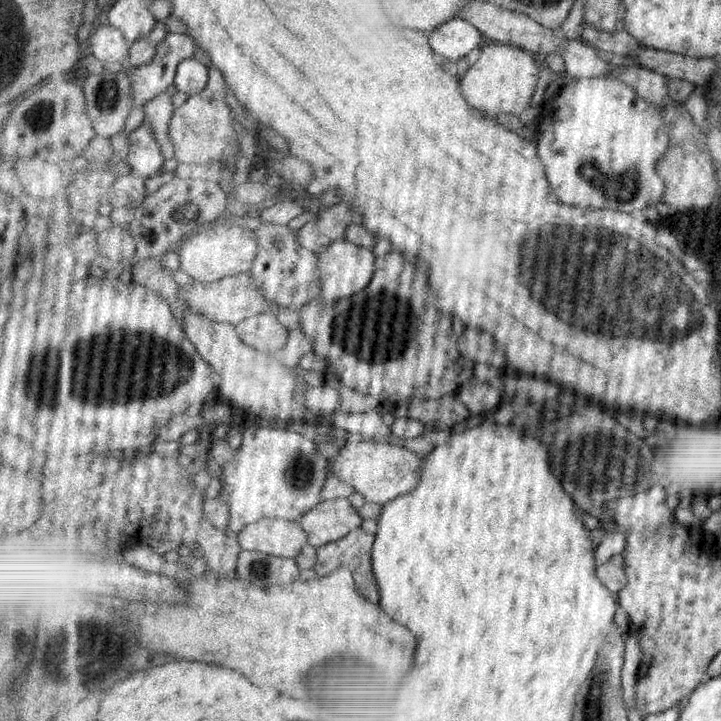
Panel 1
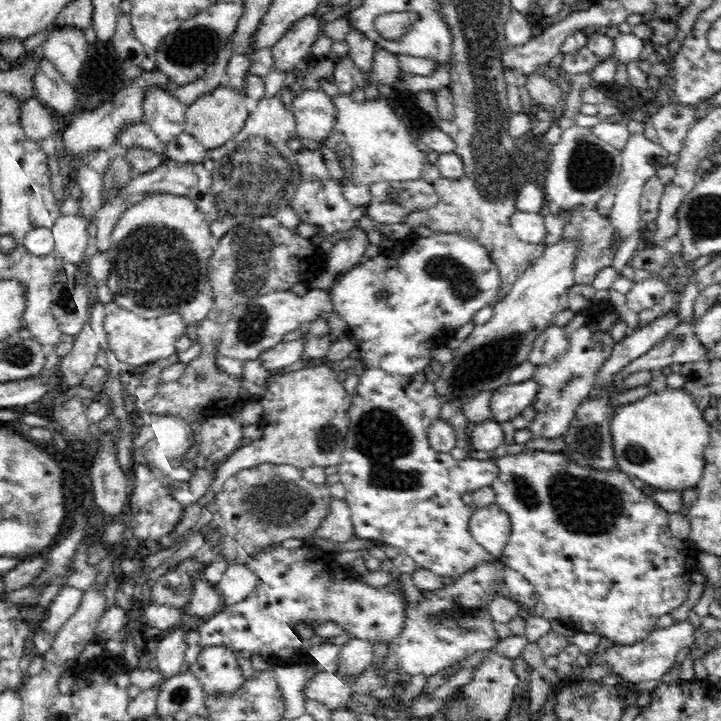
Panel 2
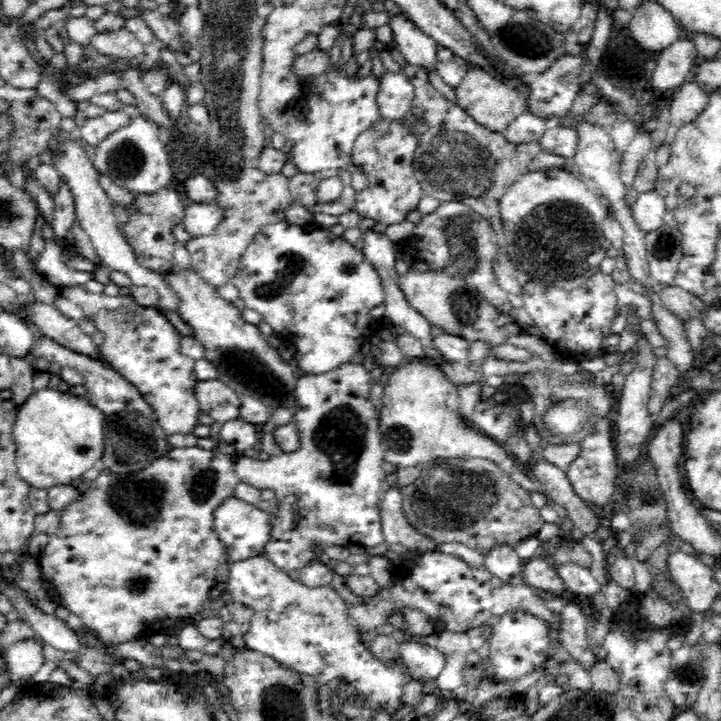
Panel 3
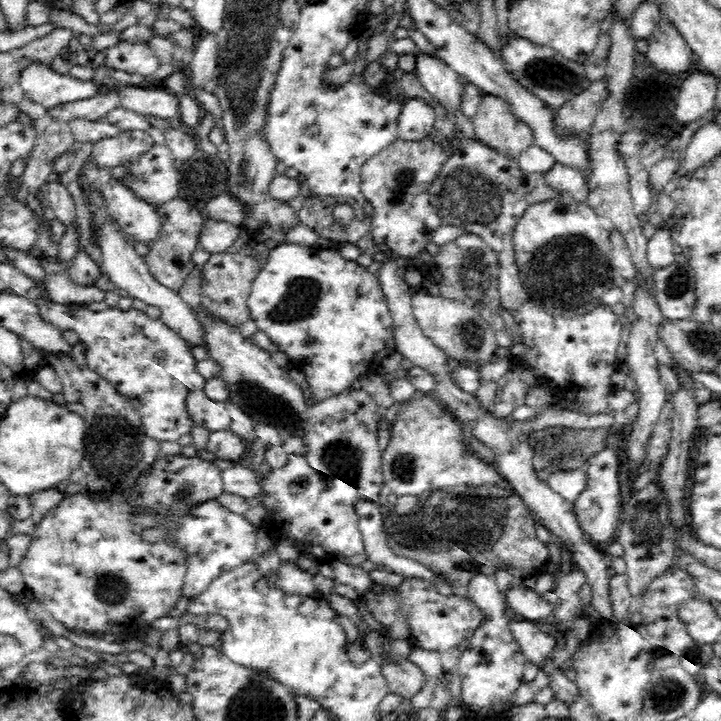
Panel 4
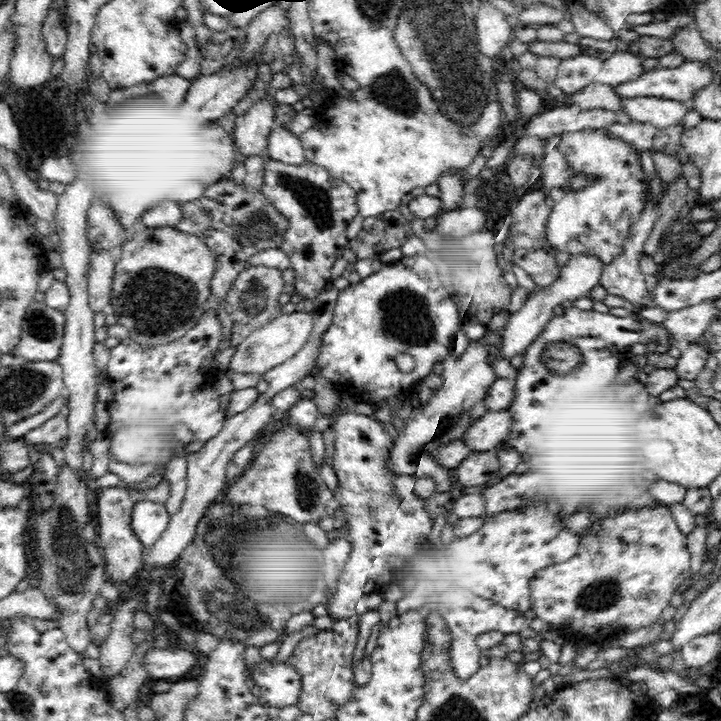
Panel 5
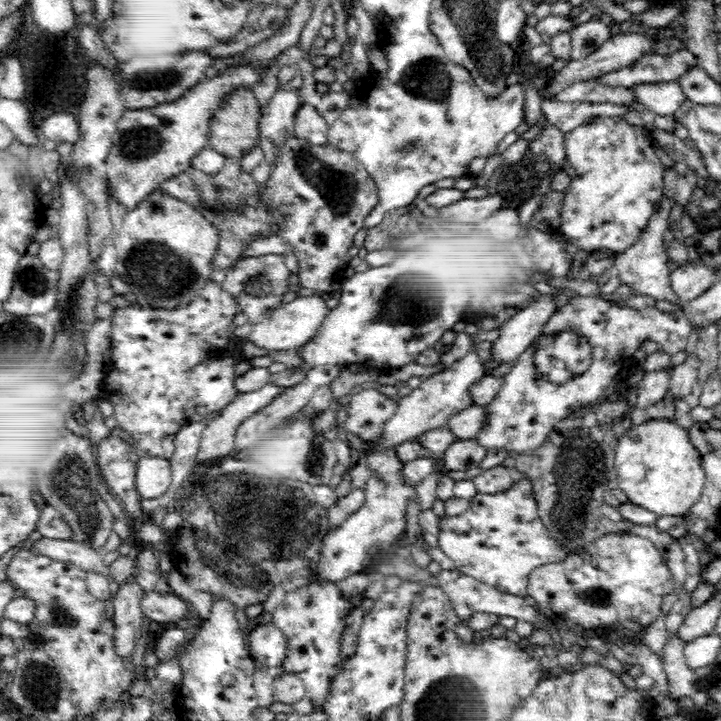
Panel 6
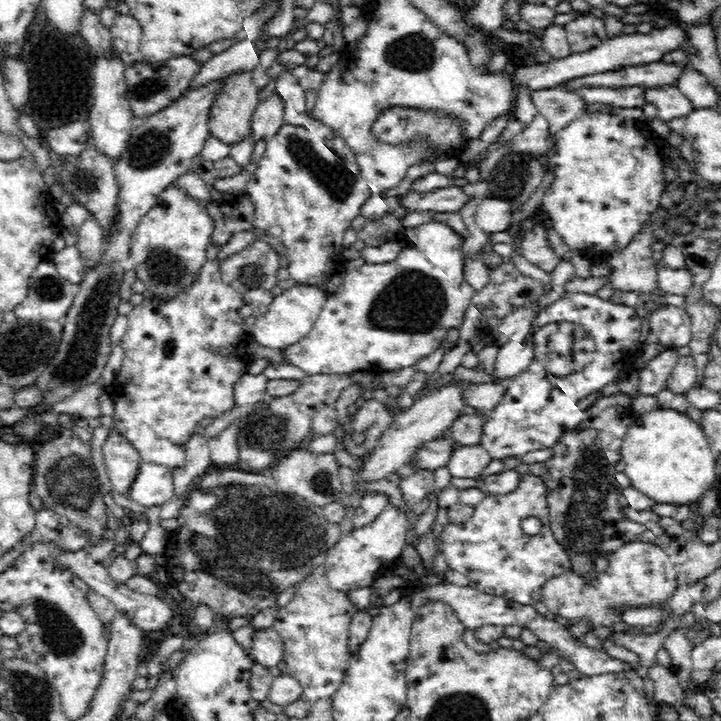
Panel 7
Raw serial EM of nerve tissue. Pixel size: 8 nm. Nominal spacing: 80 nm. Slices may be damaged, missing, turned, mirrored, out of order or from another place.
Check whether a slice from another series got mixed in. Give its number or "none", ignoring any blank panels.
1

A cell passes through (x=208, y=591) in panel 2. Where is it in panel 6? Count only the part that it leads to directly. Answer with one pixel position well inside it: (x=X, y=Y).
(x=157, y=607)

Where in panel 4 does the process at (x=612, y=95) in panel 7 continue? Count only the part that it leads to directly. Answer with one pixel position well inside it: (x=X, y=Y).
(x=156, y=103)

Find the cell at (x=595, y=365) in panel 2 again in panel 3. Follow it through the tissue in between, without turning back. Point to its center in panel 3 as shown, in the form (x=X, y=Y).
(x=140, y=344)

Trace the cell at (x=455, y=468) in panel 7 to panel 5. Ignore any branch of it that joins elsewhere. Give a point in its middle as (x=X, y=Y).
(x=478, y=468)

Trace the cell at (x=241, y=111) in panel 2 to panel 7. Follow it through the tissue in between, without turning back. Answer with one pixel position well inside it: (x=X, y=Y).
(x=230, y=117)

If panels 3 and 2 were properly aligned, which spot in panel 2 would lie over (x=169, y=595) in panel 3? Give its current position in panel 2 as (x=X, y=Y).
(x=569, y=595)

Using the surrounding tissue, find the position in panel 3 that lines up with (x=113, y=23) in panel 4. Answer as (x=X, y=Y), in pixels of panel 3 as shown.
(x=95, y=6)

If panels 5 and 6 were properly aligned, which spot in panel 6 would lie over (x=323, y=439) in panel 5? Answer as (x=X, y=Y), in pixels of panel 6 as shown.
(x=342, y=410)

